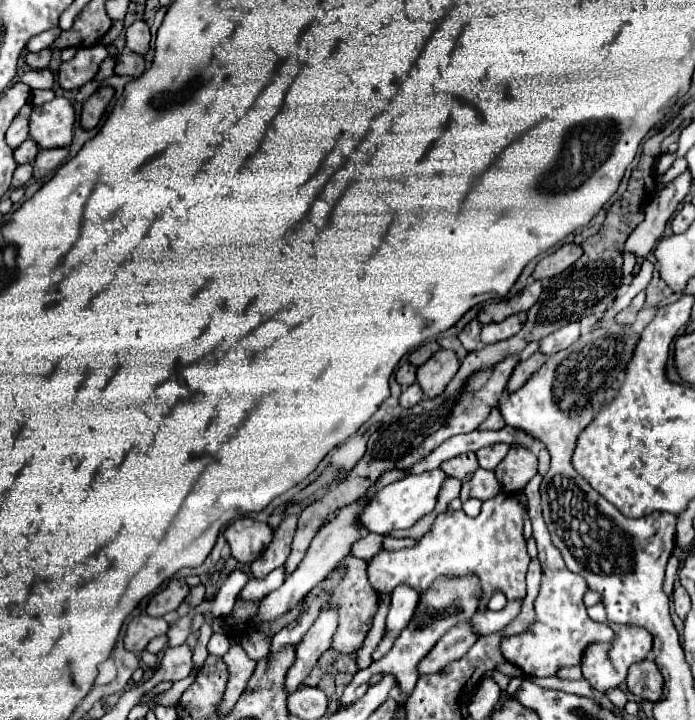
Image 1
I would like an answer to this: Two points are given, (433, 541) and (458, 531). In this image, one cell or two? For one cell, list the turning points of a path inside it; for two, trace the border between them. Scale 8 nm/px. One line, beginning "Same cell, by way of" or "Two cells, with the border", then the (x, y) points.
Same cell, by way of (447, 539)

